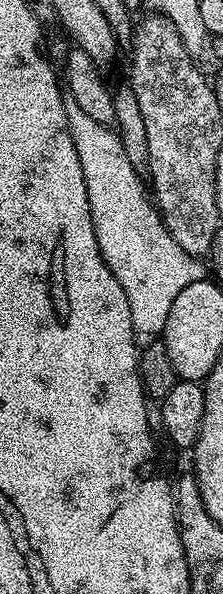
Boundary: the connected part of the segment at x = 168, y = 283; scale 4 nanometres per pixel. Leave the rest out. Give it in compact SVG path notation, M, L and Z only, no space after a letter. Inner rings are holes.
M68 92L65 93L65 110L75 151L79 151L83 181L87 183L87 203L91 207L99 251L111 275L119 279L119 287L123 287L127 294L127 303L131 303L134 330L141 335L164 334L167 315L179 291L192 281L206 280L206 262L188 257L183 247L171 239L156 204L147 192L146 182L131 167L118 134L108 125L95 123L95 119L75 103L75 95Z

